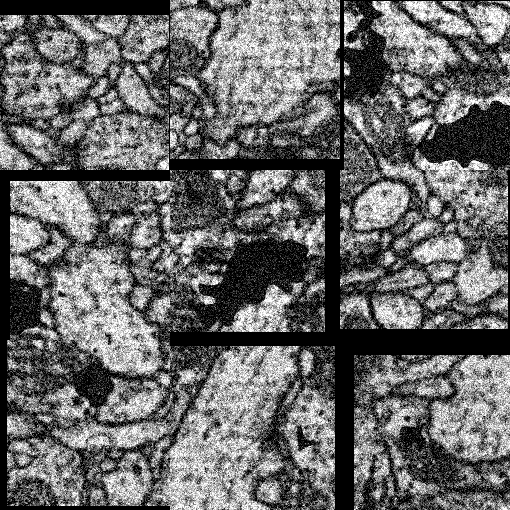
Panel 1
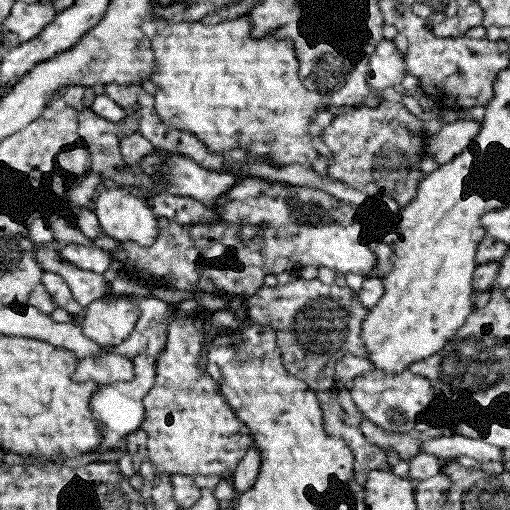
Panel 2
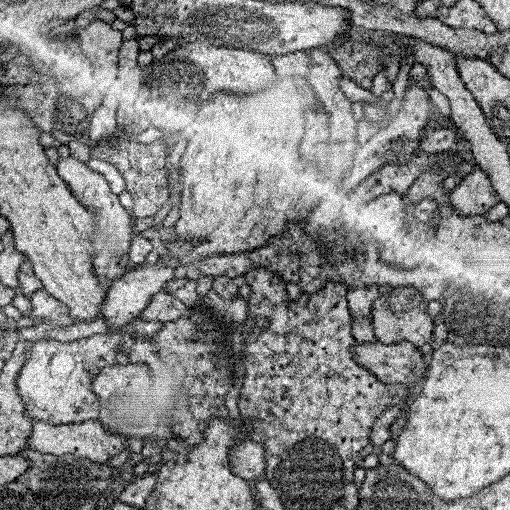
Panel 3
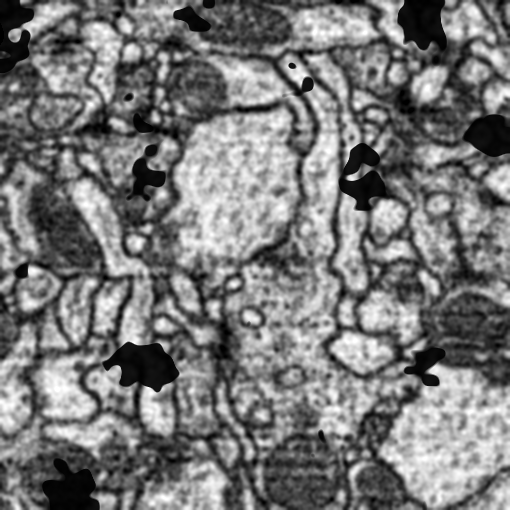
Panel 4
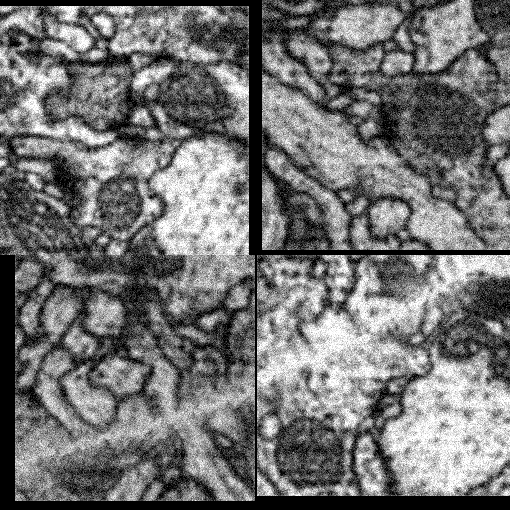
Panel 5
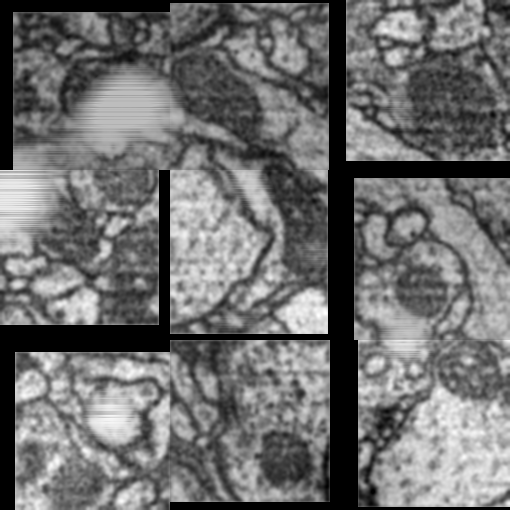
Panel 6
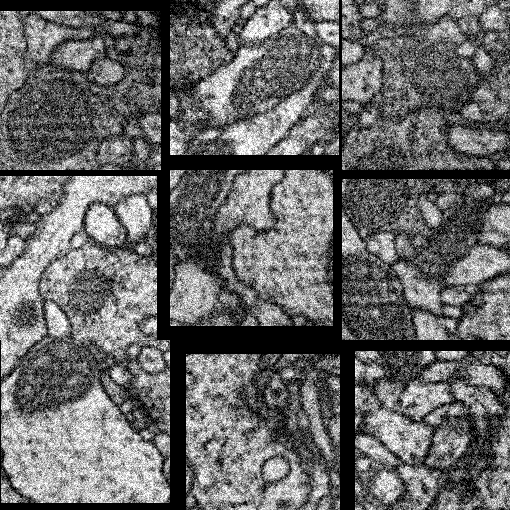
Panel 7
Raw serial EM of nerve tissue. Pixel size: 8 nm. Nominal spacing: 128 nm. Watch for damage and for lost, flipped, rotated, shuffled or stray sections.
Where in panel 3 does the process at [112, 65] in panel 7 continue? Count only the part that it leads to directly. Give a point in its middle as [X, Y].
[382, 83]

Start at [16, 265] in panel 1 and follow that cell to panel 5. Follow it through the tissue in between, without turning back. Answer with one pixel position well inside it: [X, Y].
[48, 388]

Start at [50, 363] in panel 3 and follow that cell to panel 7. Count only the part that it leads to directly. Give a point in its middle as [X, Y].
[408, 441]

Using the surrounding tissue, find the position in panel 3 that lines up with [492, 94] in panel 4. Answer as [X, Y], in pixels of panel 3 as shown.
[485, 90]

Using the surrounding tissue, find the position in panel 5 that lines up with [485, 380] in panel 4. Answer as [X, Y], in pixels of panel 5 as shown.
[496, 360]

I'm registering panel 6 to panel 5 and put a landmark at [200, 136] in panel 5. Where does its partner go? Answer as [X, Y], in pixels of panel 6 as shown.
[205, 128]

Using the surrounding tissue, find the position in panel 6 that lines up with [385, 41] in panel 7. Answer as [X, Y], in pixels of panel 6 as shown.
[137, 54]

